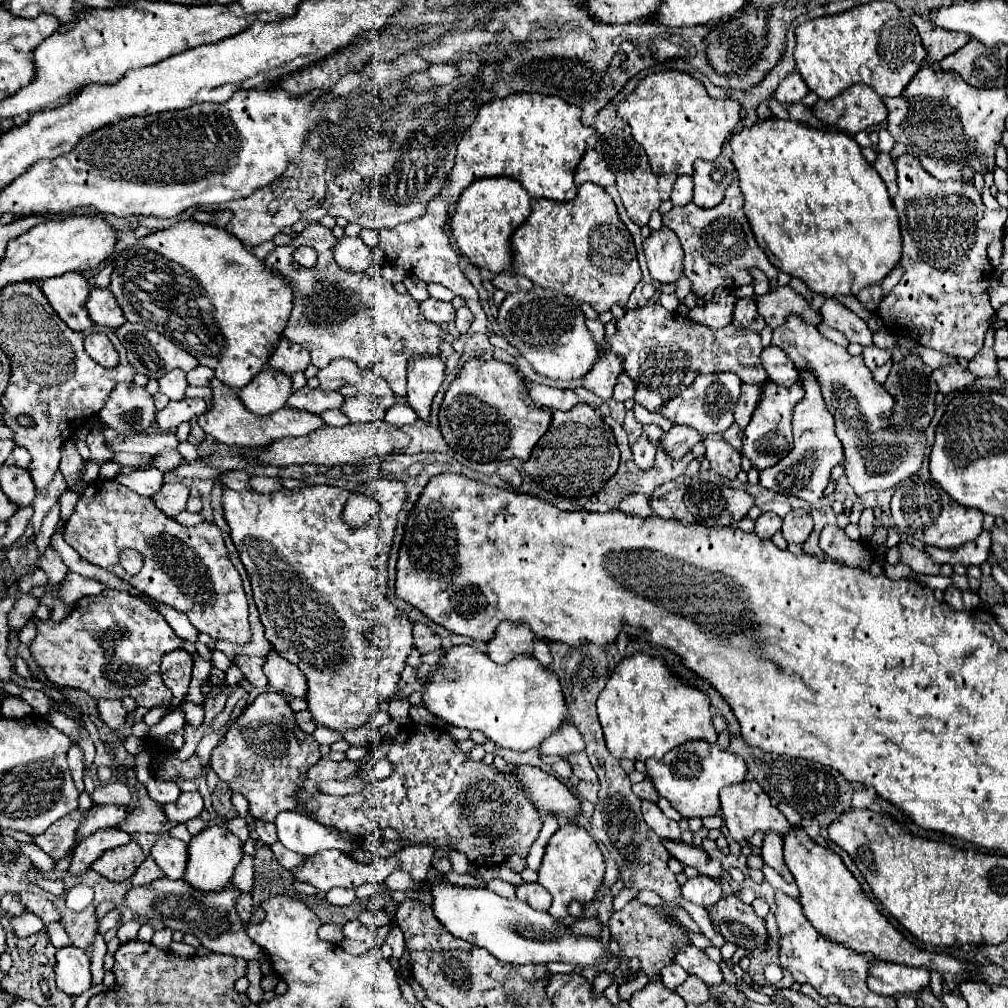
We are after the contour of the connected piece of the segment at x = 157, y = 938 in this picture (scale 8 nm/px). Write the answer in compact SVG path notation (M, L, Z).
M163 928L163 930L157 930L155 934L153 934L153 940L151 940L155 946L159 946L159 948L169 948L169 944L173 942L173 930L169 930L169 928Z

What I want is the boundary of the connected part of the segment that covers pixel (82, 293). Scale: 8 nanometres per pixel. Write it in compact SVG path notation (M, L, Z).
M69 272L59 278L41 280L41 290L51 308L71 330L87 330L93 326L85 308L91 286L81 272Z

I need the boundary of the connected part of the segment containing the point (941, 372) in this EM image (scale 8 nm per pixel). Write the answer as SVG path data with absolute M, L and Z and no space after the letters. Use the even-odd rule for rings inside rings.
M959 364L943 366L943 368L939 368L939 370L933 370L933 378L937 380L941 394L949 394L949 392L953 392L953 390L971 386L973 382L977 380L967 368L959 366Z

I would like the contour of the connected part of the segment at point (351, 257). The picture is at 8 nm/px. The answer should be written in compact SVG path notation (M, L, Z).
M341 238L337 246L333 248L335 260L341 268L353 270L353 272L365 272L367 268L373 266L373 256L367 244L361 238Z

